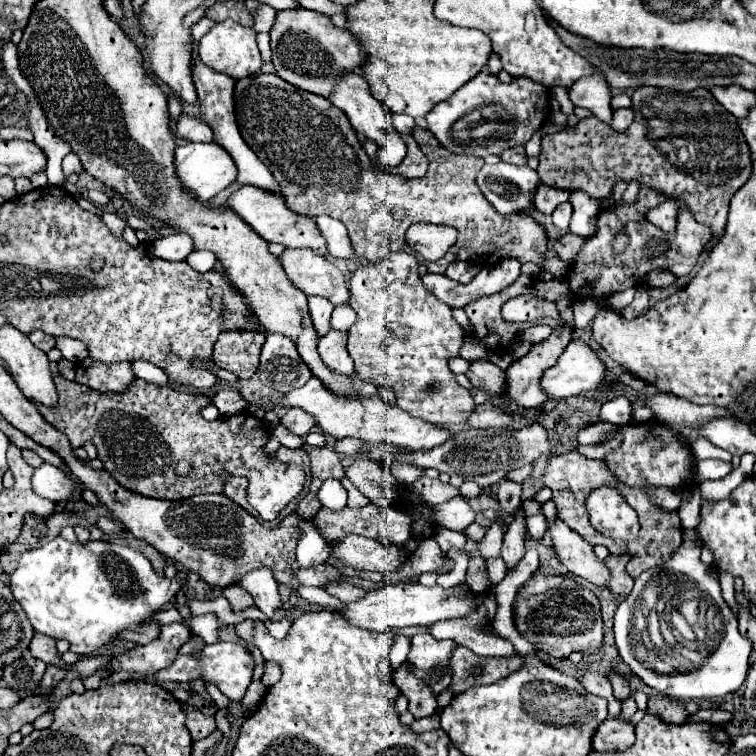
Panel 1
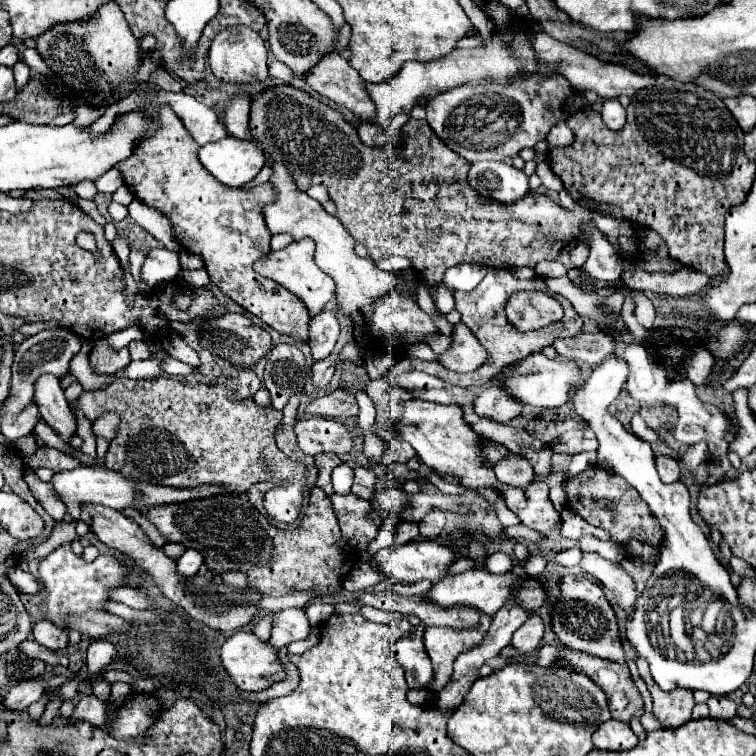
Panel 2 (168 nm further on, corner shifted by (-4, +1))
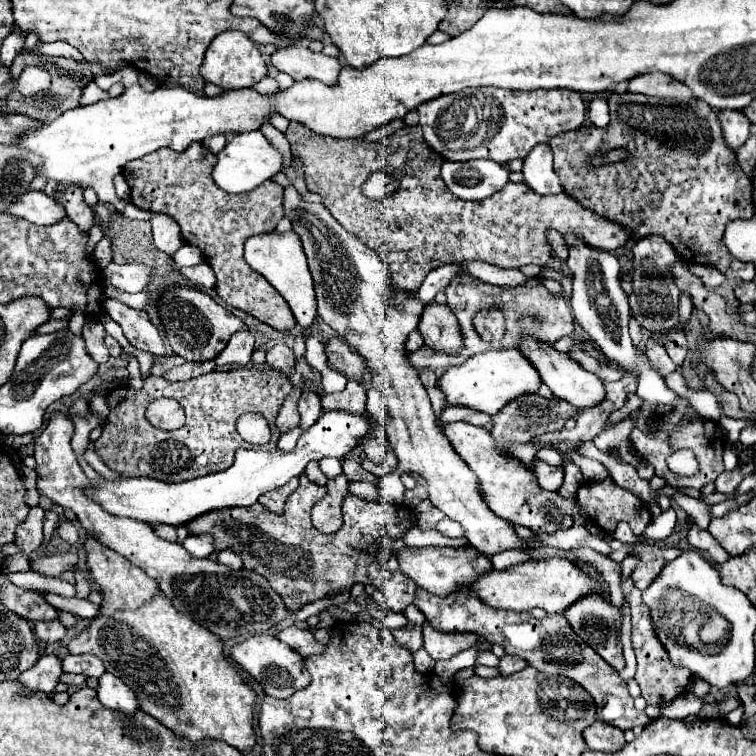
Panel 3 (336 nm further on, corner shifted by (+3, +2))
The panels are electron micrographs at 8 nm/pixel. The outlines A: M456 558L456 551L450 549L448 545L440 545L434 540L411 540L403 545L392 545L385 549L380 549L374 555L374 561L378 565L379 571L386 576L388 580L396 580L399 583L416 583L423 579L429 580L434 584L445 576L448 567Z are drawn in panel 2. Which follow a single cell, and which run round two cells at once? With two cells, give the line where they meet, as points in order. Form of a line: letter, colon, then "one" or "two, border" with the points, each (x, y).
A: one

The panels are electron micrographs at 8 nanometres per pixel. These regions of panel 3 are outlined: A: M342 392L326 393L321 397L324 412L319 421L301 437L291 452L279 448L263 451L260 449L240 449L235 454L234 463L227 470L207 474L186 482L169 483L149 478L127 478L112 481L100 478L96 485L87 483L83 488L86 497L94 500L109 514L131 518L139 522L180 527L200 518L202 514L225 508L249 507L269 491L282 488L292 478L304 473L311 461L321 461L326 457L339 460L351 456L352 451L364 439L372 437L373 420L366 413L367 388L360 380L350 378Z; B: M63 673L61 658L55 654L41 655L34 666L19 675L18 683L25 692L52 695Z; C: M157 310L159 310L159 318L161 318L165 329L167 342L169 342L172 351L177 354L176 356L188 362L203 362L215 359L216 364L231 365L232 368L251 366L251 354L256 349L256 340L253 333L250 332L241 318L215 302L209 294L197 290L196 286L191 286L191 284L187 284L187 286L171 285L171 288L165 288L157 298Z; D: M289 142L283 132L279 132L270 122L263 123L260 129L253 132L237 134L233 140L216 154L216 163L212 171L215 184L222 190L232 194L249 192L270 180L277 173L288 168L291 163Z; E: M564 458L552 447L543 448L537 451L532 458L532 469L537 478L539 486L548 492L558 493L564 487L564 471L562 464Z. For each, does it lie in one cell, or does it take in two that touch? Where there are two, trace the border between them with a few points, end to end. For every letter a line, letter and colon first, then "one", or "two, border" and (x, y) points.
A: two, border (324, 411), (333, 409), (347, 409), (353, 412), (365, 411)
B: one
C: two, border (245, 327), (238, 329), (229, 338), (227, 344), (215, 359)
D: two, border (260, 128), (264, 136), (280, 152), (284, 168)
E: two, border (532, 462), (534, 460), (542, 460), (561, 467)

